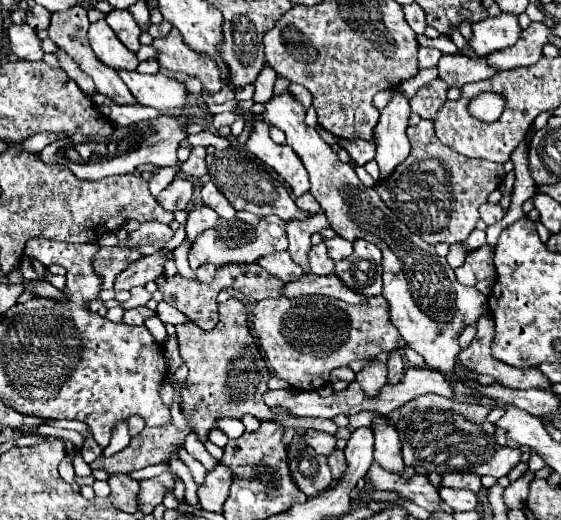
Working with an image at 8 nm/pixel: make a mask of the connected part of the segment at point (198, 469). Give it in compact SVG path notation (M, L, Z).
M176 447L176 451L178 451L178 457L188 465L188 469L192 471L192 475L194 475L194 481L198 483L198 485L202 485L202 477L206 475L206 469L204 469L204 465L202 463L198 463L184 447Z

